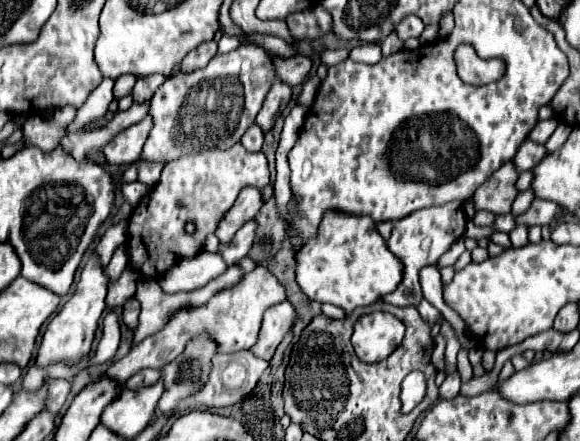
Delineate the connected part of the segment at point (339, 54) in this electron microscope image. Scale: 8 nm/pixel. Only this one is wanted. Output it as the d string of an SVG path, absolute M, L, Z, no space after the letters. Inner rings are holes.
M323 49L320 60L323 61L327 67L331 67L331 65L337 65L339 61L347 59L347 55L349 55L347 49Z

